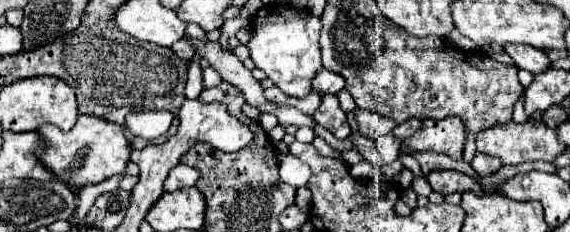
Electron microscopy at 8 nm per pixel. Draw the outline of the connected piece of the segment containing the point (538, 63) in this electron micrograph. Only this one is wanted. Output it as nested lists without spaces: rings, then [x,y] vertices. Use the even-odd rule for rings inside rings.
[[[507,43],[505,53],[515,61],[515,65],[519,69],[525,69],[529,73],[541,73],[549,67],[549,57],[545,57],[545,53],[541,53],[539,49],[533,49],[531,45],[515,45],[515,43]]]

